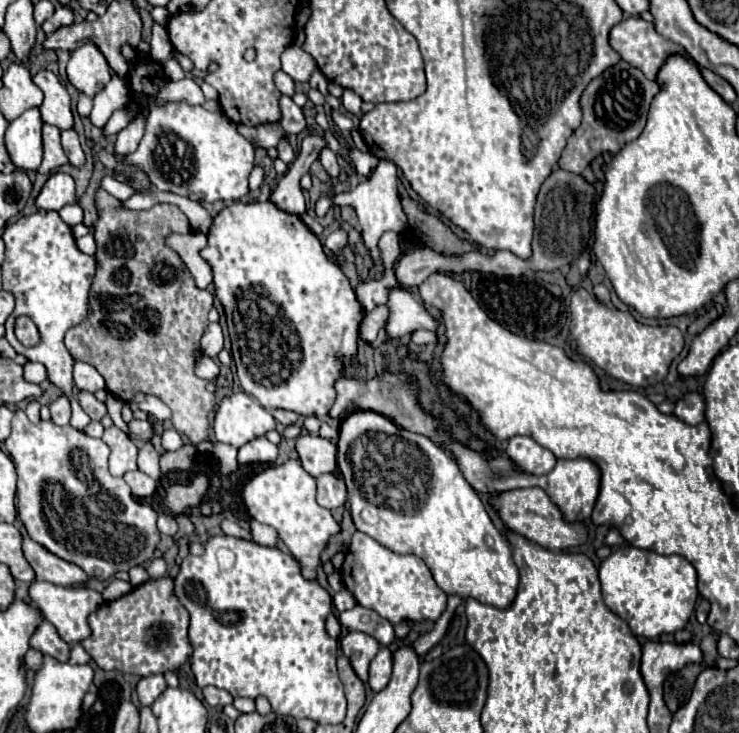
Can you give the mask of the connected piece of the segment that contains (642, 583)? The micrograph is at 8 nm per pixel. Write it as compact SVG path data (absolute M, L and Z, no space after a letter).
M633 545L613 549L613 553L599 567L599 579L605 605L627 621L637 637L645 639L683 629L699 597L697 573L687 559L681 555L659 555Z

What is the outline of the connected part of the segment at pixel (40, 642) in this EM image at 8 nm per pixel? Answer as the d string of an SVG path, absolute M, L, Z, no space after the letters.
M41 621L39 627L35 629L29 645L37 651L41 651L43 655L51 655L55 657L57 661L67 661L69 659L69 645L57 635L55 627L49 623L49 621Z

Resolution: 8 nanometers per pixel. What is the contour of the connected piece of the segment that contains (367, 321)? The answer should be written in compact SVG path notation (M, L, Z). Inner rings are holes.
M379 305L371 313L365 313L365 317L361 321L361 331L359 331L361 339L367 343L375 341L377 333L385 327L387 319L389 319L389 307L387 305Z

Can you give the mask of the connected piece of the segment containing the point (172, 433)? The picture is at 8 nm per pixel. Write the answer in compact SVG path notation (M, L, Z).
M175 429L164 430L161 441L165 451L175 451L183 446L183 439Z

